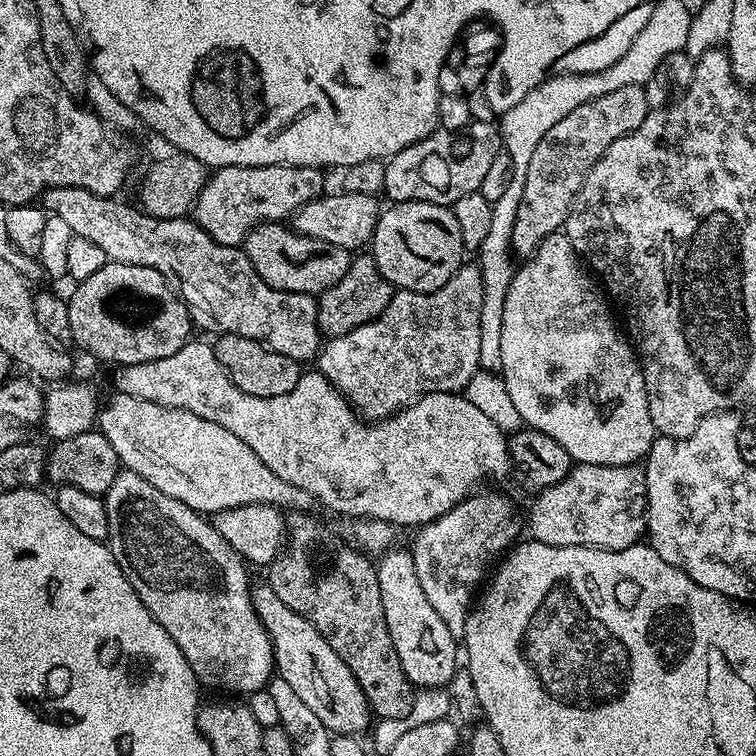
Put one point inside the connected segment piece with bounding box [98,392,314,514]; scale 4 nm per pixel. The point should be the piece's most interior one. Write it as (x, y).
(200, 463)

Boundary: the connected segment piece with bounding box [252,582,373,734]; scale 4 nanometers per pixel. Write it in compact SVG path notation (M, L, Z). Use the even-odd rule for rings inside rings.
M260 582L260 585L257 583L253 587L252 601L272 643L272 658L278 675L318 714L330 733L363 733L363 728L367 729L373 719L372 710L368 707L366 694L362 694L362 686L358 686L350 666L338 658L330 642L326 642L326 638L318 634L315 626L302 618L302 614L290 610L290 606L286 606L286 602L282 602L282 598L278 598L278 594L274 594L266 582Z

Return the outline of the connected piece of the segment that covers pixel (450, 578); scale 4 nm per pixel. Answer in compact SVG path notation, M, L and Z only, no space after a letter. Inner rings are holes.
M496 492L480 495L466 497L446 514L423 525L417 531L420 533L416 541L410 544L414 570L418 570L422 591L426 593L430 606L434 606L438 618L446 622L446 630L450 630L450 634L457 638L463 637L466 630L466 618L481 587L480 579L484 571L488 567L491 569L497 557L517 539L516 516L512 513L511 502Z

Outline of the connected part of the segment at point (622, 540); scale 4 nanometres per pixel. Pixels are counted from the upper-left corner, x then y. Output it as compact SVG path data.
M576 464L554 486L535 493L532 513L528 516L528 536L546 546L586 546L622 550L631 544L641 543L648 523L648 495L644 469L640 466L598 466L597 464Z

